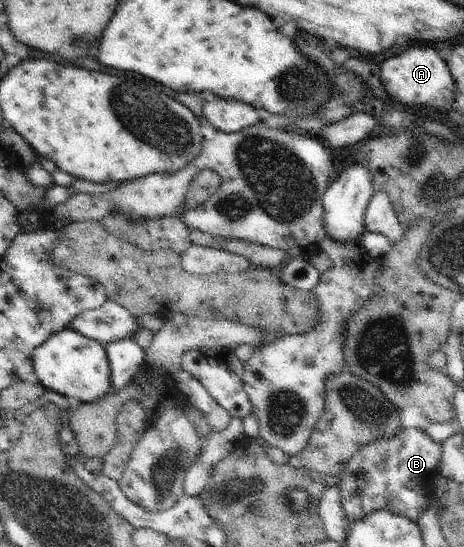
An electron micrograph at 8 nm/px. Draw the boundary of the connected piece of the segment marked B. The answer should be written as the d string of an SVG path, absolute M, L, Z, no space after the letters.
M400 429L389 440L381 438L363 446L354 453L345 469L340 473L339 491L343 509L351 522L360 520L368 513L378 509L386 509L395 514L408 517L416 523L416 519L428 508L434 495L434 484L440 476L438 463L442 454L442 442L436 442L421 429Z

